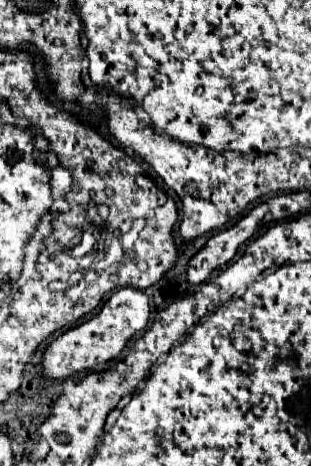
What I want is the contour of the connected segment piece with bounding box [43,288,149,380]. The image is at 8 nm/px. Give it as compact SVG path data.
M121 288L117 290L103 310L65 334L57 336L47 352L43 354L43 374L51 380L65 380L77 372L89 372L99 364L107 364L109 360L117 358L125 344L131 340L133 334L141 332L149 322L149 300L141 290L135 288Z

